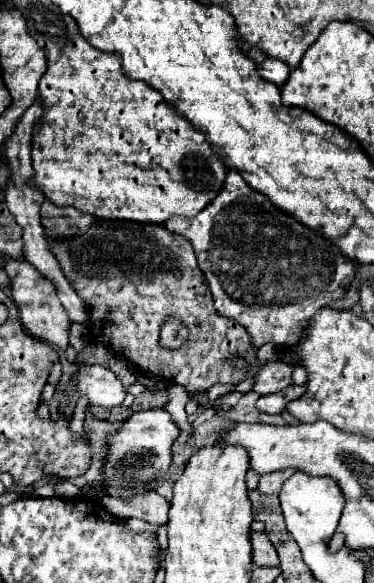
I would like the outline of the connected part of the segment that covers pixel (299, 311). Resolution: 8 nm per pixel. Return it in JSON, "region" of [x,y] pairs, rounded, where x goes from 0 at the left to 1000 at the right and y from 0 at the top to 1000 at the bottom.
{"region":[[[610,293],[588,334],[524,372],[460,372],[439,389],[460,400],[492,403],[492,410],[513,417],[578,533],[642,554],[663,568],[679,599],[695,599],[706,588],[743,592],[743,599],[781,599],[781,588],[791,588],[824,547],[834,547],[856,527],[909,513],[947,479],[952,451],[941,444],[920,441],[914,431],[877,413],[877,407],[813,389],[770,365],[754,369],[754,362],[722,348],[711,334],[663,321],[636,293]]]}

